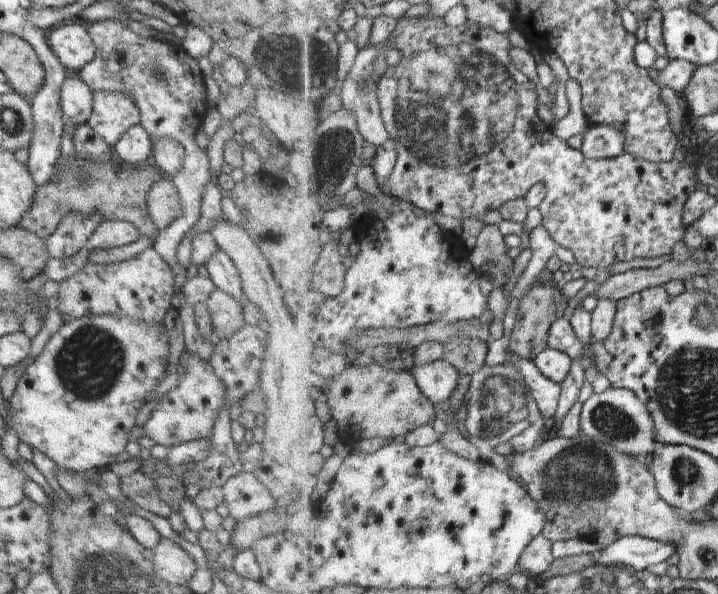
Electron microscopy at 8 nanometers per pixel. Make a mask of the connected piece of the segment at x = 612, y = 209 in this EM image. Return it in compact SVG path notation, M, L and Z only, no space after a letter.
M402 16L394 32L392 32L392 36L394 36L394 34L395 46L403 53L403 59L395 67L390 67L378 82L379 99L381 102L383 119L385 120L386 126L388 127L388 132L390 133L391 138L398 142L397 149L399 152L399 161L397 162L394 174L392 174L390 177L389 182L381 188L384 190L384 192L386 192L386 194L388 194L388 196L392 196L392 198L408 199L417 207L420 207L425 211L429 211L430 213L445 212L448 216L453 216L459 219L470 217L482 218L483 215L485 215L487 212L502 210L502 206L504 206L506 202L510 202L510 200L522 197L526 198L531 192L533 186L536 186L538 183L544 183L548 189L547 197L546 200L539 206L540 210L543 212L543 225L550 231L550 234L554 237L554 240L556 240L559 245L567 247L573 251L577 262L582 267L585 266L586 268L604 268L604 270L608 270L610 266L614 266L614 264L616 264L616 262L620 262L620 260L636 260L636 258L660 258L660 256L668 256L668 254L672 254L674 247L678 246L679 242L684 240L684 236L686 236L686 231L688 230L688 226L685 222L685 208L689 198L697 192L698 188L700 188L700 180L697 175L697 168L694 165L686 164L685 160L682 162L674 161L669 163L653 163L647 159L639 159L633 154L628 153L622 153L616 158L589 159L585 157L584 151L582 149L577 150L572 148L566 139L563 139L560 135L557 134L556 130L550 130L550 128L548 128L548 124L546 124L544 121L542 122L542 118L538 118L538 114L540 114L540 98L538 98L538 90L536 89L538 84L526 76L526 74L524 74L524 72L518 68L518 62L514 62L514 42L510 42L510 34L499 33L494 29L494 26L478 25L478 22L475 21L468 21L465 25L454 26L446 25L446 21L444 21L444 18L442 17L426 16L413 18Z

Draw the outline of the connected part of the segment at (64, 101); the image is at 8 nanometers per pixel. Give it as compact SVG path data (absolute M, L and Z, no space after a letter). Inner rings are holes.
M65 78L59 92L64 117L72 124L86 123L93 113L93 90L78 78Z

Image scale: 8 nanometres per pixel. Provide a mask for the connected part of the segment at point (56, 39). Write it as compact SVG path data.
M75 23L58 25L51 29L47 41L64 68L80 70L94 60L96 47L84 26Z

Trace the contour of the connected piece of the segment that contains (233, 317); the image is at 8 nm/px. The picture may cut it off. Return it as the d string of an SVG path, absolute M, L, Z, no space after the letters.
M216 289L204 303L211 318L214 340L229 339L245 324L241 304L220 289Z

